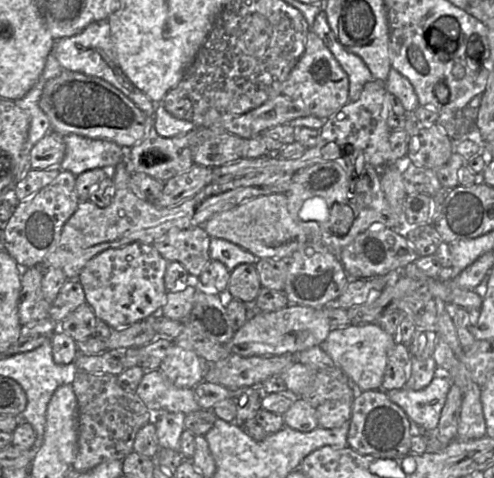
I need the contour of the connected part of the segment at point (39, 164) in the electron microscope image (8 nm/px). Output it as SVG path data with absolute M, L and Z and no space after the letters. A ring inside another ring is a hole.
M49 131L41 140L33 145L30 151L30 167L35 170L45 170L59 167L65 155L64 136Z

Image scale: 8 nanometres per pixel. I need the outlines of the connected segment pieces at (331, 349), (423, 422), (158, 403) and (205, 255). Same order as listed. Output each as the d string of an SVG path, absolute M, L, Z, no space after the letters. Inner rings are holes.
M374 323L332 329L322 347L334 364L353 381L357 391L364 392L381 390L388 356L396 343L396 337L386 333Z
M434 377L422 390L402 388L386 394L394 404L403 409L410 421L426 433L435 433L451 385L452 380L449 377Z
M159 369L145 371L136 394L150 411L187 415L201 409L195 400L194 389L174 386Z
M203 226L172 230L152 245L168 262L182 264L193 279L198 279L210 258L211 237Z

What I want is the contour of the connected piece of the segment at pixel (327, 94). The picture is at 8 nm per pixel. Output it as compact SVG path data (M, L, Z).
M310 30L305 42L305 51L288 78L281 85L281 95L292 100L311 116L327 120L349 102L349 79L325 43Z

